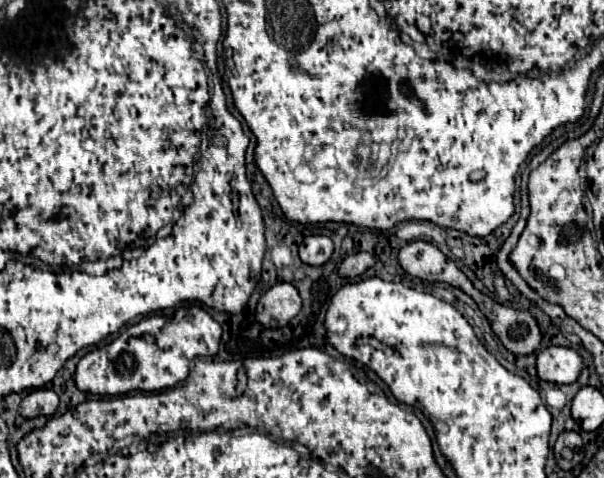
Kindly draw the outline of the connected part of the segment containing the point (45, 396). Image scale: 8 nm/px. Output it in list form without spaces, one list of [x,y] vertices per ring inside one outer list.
[[[35,390],[27,398],[23,398],[19,406],[19,414],[23,418],[37,418],[37,416],[53,416],[59,406],[59,398],[53,390]]]

